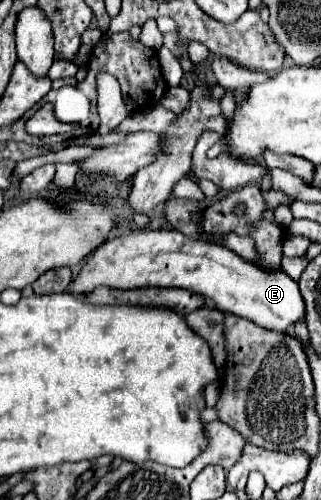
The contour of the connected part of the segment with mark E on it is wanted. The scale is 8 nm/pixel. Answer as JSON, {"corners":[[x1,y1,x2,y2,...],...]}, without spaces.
{"corners":[[168,228,134,230,130,234,106,240,86,260,80,274,68,286,68,292,74,296,84,296,98,286,116,290,186,288,212,298,222,312,248,318,262,328,278,332,288,332,296,320,304,318,304,300,298,284,288,274,270,274,270,270,266,272,254,264,250,266,250,262,242,260,220,244,190,240,178,230]]}

